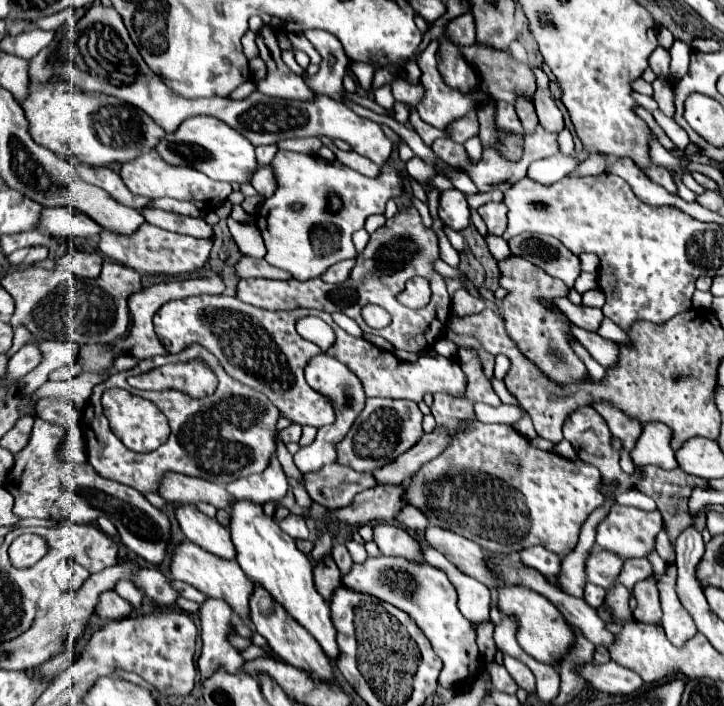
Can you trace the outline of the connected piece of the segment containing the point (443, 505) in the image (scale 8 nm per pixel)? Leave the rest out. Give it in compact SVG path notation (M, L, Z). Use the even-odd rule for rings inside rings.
M460 347L458 349L458 363L462 371L468 377L468 389L466 397L458 399L452 395L442 395L434 393L434 403L432 403L432 415L436 419L436 425L446 429L450 435L448 447L434 457L432 461L424 463L412 479L402 483L404 493L400 499L418 511L422 511L432 527L442 527L448 531L454 531L480 547L486 547L490 553L498 555L510 555L514 557L518 551L532 547L532 545L542 545L548 551L556 555L568 555L580 535L580 527L586 521L586 517L602 505L602 495L598 493L598 471L590 467L588 463L582 461L570 461L560 457L554 451L542 451L530 445L530 441L520 435L512 425L486 425L480 423L474 415L474 405L477 402L490 403L492 406L499 406L501 401L494 392L490 381L482 371L480 359L474 351ZM450 477L450 489L444 493L440 489L440 481Z

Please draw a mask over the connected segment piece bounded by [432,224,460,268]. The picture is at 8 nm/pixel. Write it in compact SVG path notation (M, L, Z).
M433 224L432 227L438 236L440 258L451 267L458 268L460 262L459 253L452 247L450 241L442 230L443 224Z

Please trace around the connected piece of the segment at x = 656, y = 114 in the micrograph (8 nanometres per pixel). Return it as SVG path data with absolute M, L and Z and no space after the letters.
M659 109L653 111L652 115L672 142L680 150L684 150L690 142L687 133L672 118L668 118Z

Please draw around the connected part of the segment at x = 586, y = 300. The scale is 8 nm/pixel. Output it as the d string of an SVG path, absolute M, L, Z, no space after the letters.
M590 289L582 293L582 305L586 307L602 307L604 305L604 295L600 289Z

